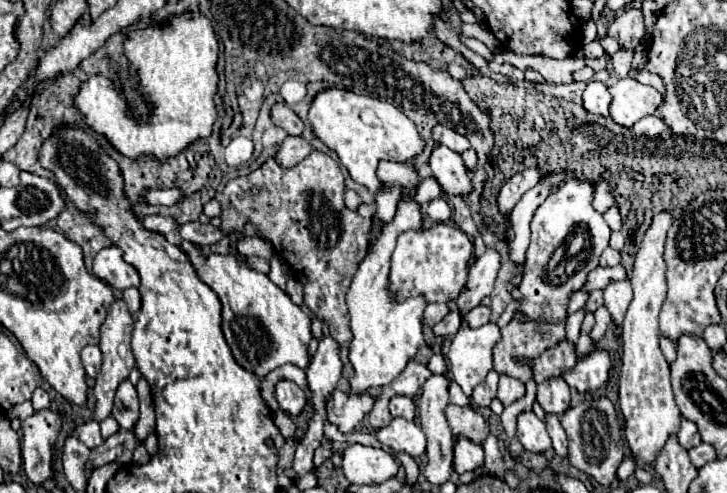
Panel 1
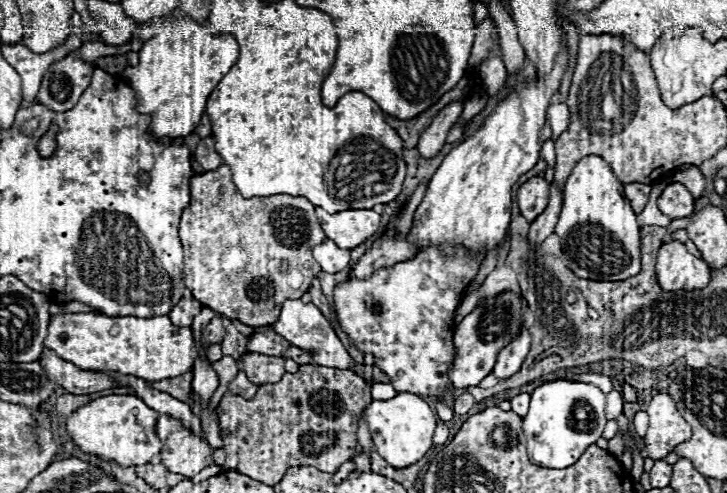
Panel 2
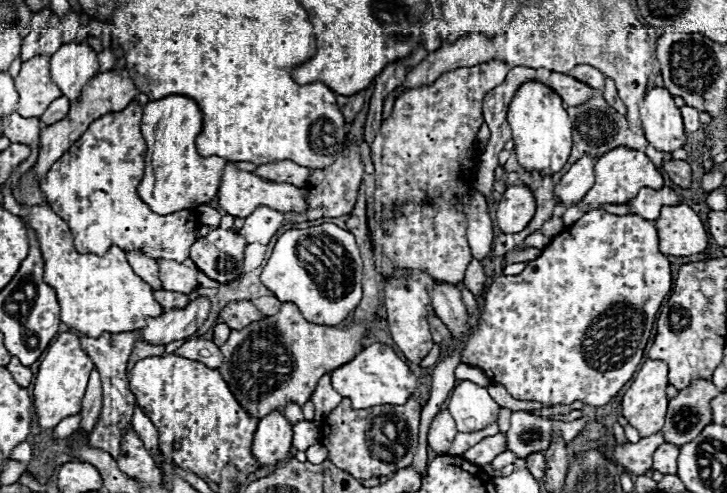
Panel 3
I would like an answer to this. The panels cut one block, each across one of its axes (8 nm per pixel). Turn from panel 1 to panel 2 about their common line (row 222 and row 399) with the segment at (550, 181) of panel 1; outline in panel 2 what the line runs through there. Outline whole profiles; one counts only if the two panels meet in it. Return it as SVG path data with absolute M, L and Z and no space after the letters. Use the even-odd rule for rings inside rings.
M518 394L518 396L514 396L510 402L512 402L512 410L514 410L516 414L526 416L528 404L530 404L530 394Z

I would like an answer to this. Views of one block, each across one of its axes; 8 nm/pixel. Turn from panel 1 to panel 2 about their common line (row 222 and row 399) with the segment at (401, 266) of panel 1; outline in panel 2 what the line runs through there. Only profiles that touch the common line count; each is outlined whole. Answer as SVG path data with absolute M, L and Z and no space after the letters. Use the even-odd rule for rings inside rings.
M430 246L426 250L420 250L412 260L376 270L366 280L348 278L340 282L332 294L338 324L362 354L370 352L374 356L374 364L390 378L392 386L398 392L410 392L416 396L432 396L444 400L452 390L448 370L456 358L454 314L464 296L464 290L478 274L484 256L486 254L482 252L470 256L464 246L456 246L454 254L446 256L442 254L442 250L438 250L438 246Z

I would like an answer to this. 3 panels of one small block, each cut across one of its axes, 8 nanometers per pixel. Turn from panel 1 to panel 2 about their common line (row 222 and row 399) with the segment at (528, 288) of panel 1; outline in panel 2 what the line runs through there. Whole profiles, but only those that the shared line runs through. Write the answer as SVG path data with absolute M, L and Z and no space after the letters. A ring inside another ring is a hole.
M554 380L538 386L530 400L530 410L524 416L524 438L526 450L534 464L544 468L568 468L572 466L582 452L594 444L606 424L606 394L594 386L572 380ZM582 400L582 402L578 402ZM590 404L590 406L586 406ZM594 426L594 428L590 428Z

